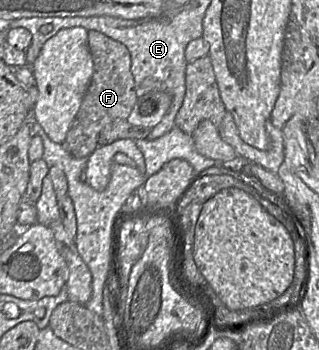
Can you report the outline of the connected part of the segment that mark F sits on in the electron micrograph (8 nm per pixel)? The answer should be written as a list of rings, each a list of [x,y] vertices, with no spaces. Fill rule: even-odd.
[[[96,30],[88,32],[88,46],[93,59],[93,75],[80,109],[62,143],[74,158],[89,157],[98,147],[98,136],[103,128],[113,121],[127,119],[138,99],[128,48]]]

